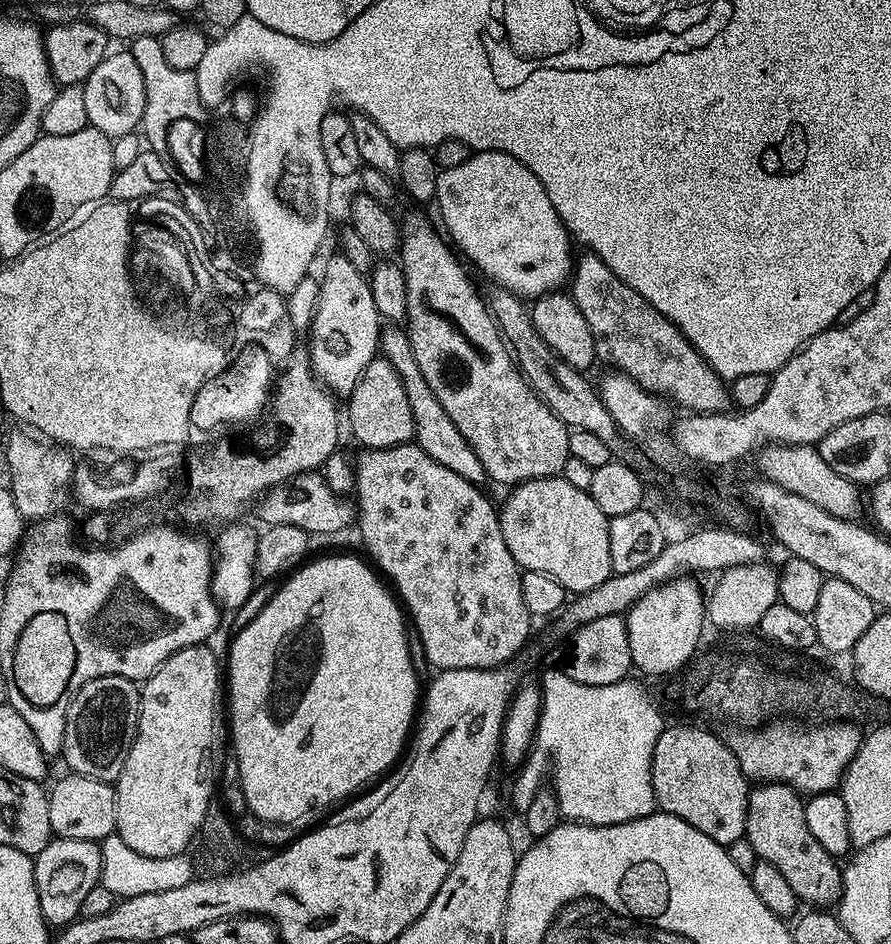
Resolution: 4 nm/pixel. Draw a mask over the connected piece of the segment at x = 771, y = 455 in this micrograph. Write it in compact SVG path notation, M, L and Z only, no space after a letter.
M766 444L755 460L763 479L782 486L782 490L798 494L798 498L806 498L806 502L814 502L814 506L822 506L826 514L834 514L843 520L851 520L857 515L861 489L838 474L838 470L830 470L830 465L822 459L819 447L811 444Z

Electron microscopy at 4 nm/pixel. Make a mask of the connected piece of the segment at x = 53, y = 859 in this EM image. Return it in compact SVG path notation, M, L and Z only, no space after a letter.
M54 838L46 846L46 850L42 850L34 858L32 869L44 920L53 927L65 927L80 916L86 894L90 894L90 890L94 890L94 886L101 883L101 845L95 840Z

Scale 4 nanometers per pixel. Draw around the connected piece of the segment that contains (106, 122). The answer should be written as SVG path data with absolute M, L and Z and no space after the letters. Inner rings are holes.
M131 51L117 54L113 57L105 56L90 74L90 78L83 83L86 94L86 114L91 127L102 134L115 138L127 132L136 132L140 126L140 119L144 113L144 87L142 86L142 70L138 70L138 62L134 62Z

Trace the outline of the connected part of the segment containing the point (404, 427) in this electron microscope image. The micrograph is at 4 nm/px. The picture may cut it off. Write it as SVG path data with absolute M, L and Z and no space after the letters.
M377 358L362 370L362 378L358 378L358 386L346 398L346 424L352 427L352 436L360 443L361 449L366 448L389 448L399 444L407 444L415 437L414 414L410 414L410 398L406 398L406 386L402 386L402 378L389 366L388 361Z

